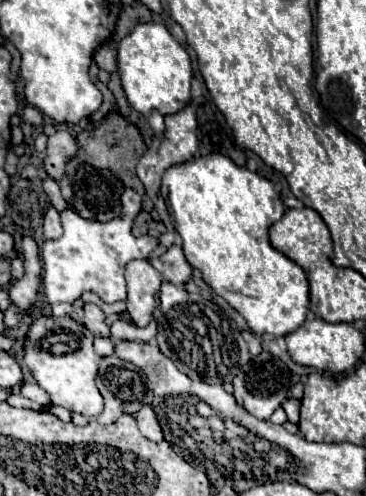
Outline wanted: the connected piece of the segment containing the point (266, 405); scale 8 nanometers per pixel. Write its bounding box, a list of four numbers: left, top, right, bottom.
[233,353,293,419]

